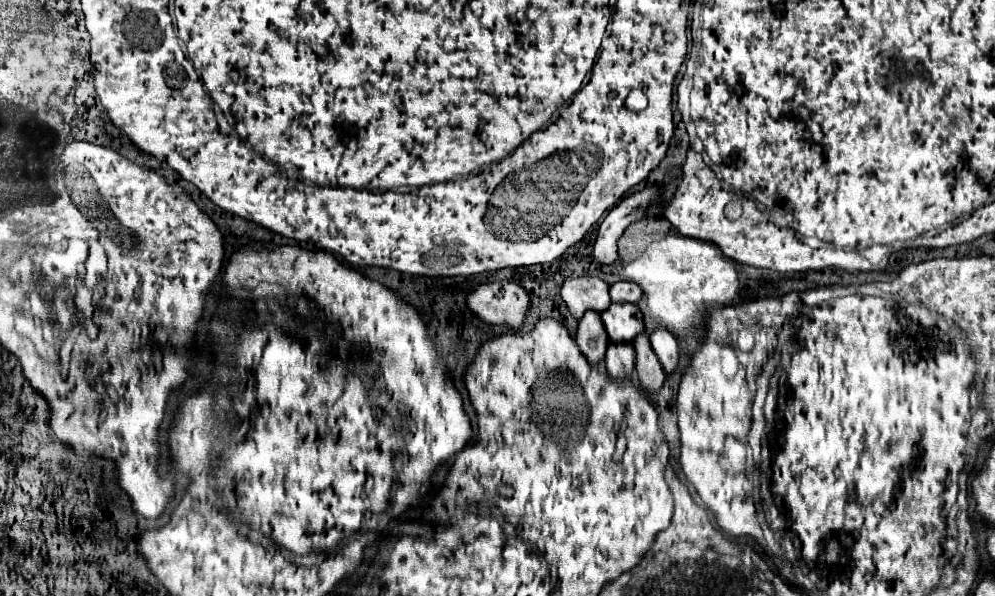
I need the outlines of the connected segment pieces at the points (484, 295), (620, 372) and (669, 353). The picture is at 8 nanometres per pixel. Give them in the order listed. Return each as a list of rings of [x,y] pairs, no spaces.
[[[494,281],[479,285],[467,295],[469,311],[487,325],[523,325],[529,309],[529,295],[523,287],[509,281]]]
[[[609,343],[605,351],[605,367],[607,373],[617,377],[629,377],[635,369],[635,351],[631,343]]]
[[[655,329],[651,335],[651,347],[655,351],[655,355],[659,357],[661,365],[663,365],[663,371],[669,375],[673,373],[673,369],[677,367],[677,361],[679,361],[679,353],[677,353],[677,341],[675,337],[667,331],[667,329]]]

